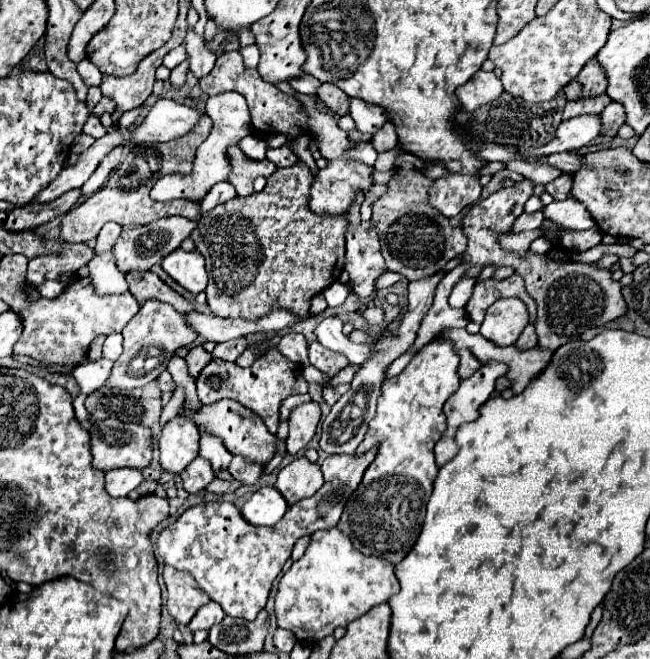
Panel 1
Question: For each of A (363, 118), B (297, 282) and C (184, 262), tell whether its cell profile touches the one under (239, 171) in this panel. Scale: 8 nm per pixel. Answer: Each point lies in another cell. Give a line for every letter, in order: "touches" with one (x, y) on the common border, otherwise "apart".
A: apart
B: touches (246, 195)
C: apart

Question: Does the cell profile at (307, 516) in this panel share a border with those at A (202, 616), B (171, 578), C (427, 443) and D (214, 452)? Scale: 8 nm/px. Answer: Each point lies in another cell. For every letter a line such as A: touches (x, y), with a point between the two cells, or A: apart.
A: touches (220, 605)
B: touches (192, 577)
C: touches (360, 480)
D: apart

